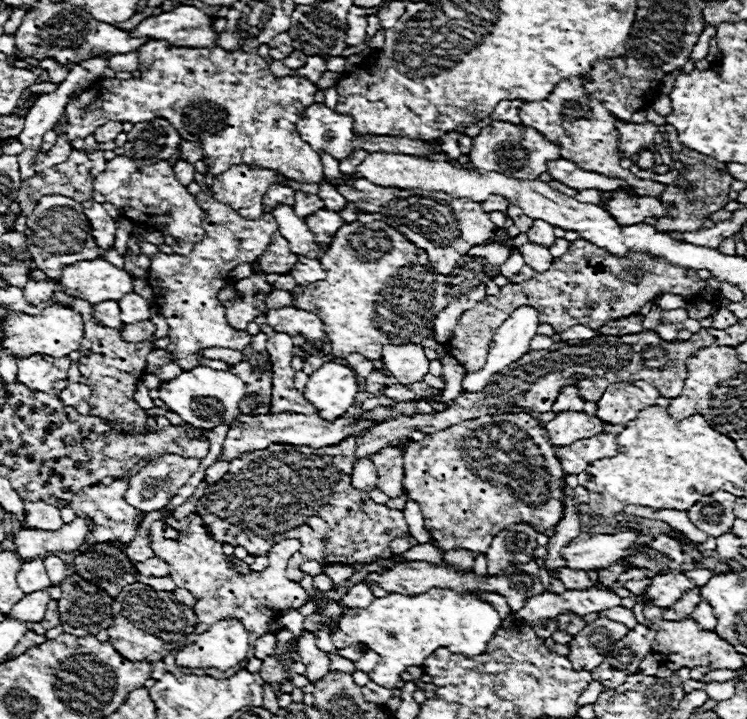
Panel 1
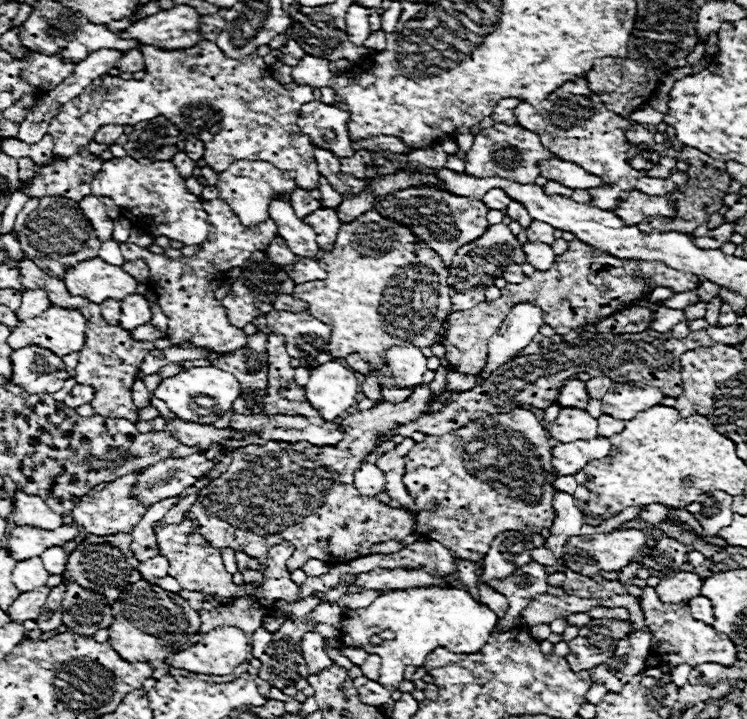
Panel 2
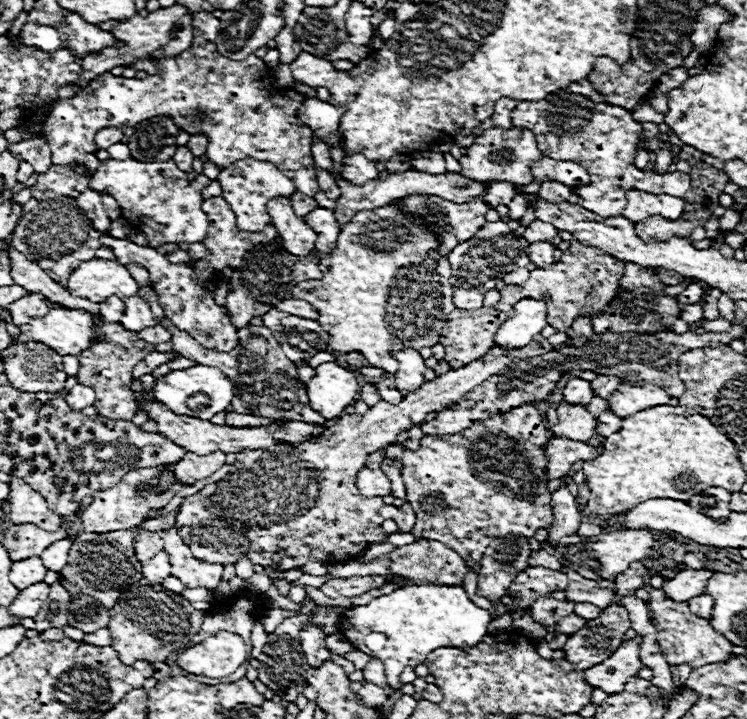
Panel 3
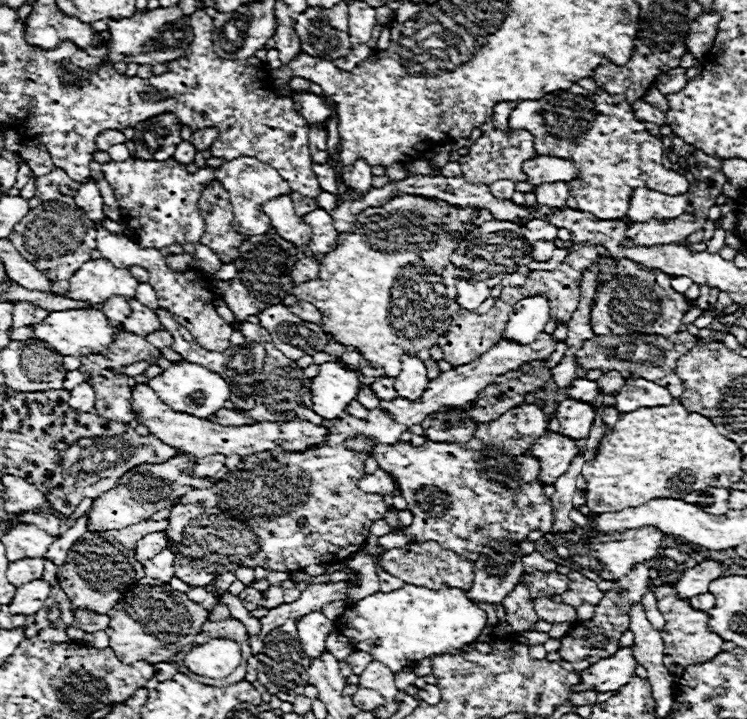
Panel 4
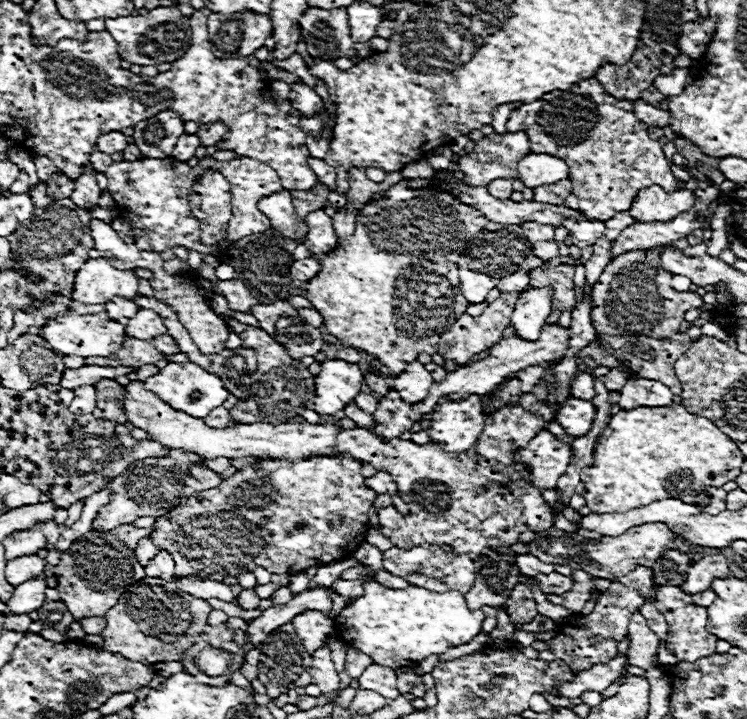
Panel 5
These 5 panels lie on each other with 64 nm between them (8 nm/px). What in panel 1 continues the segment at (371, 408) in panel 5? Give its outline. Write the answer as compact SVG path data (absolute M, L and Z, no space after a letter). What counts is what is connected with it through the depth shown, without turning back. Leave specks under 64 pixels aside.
M374 370L374 372L366 378L364 390L370 392L370 394L378 394L382 388L386 388L386 380L388 380L388 376L384 374L384 370Z

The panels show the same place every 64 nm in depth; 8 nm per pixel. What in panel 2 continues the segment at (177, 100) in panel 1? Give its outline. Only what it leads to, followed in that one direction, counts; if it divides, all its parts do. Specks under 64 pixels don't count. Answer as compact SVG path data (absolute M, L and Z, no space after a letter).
M200 40L190 50L158 50L154 46L142 46L140 51L148 64L146 76L142 80L122 80L104 74L88 86L88 98L84 98L86 94L82 94L78 100L70 100L68 104L60 106L56 118L48 126L48 134L54 140L54 156L58 160L66 160L78 154L82 146L88 148L100 126L134 126L156 116L166 116L184 136L196 136L204 142L204 160L214 172L224 172L236 160L266 160L278 170L288 172L288 176L296 180L298 188L308 192L318 188L321 174L314 160L314 146L310 138L296 126L298 106L314 98L310 86L300 86L296 82L280 84L270 76L268 64L264 64L258 54L250 54L240 60L226 58L222 50L210 40Z

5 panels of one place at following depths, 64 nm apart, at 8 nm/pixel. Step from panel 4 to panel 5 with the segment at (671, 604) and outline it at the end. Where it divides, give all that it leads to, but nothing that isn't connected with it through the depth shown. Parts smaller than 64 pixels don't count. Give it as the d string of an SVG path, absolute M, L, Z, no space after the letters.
M658 586L656 590L656 608L658 612L666 618L668 622L668 644L670 644L670 650L674 652L674 656L678 660L686 660L686 662L696 662L698 658L704 658L704 656L710 656L716 652L716 640L714 634L710 634L706 630L706 620L708 620L708 614L706 614L706 608L704 606L696 606L692 602L692 596L686 594L680 586Z

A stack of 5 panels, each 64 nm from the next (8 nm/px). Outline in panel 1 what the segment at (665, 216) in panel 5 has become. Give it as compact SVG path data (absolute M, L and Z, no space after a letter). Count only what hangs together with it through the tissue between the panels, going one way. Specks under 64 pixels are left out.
M616 192L616 196L604 206L622 222L622 226L632 226L644 222L644 218L660 218L666 216L666 208L660 202L660 198L654 196L636 196L636 194L626 194L626 192Z

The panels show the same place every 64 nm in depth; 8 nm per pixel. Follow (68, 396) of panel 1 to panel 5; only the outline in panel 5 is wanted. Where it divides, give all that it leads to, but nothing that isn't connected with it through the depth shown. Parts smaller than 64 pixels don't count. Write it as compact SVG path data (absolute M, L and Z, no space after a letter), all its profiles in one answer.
M80 386L74 390L74 400L70 404L72 414L88 414L96 408L96 388L94 386Z

